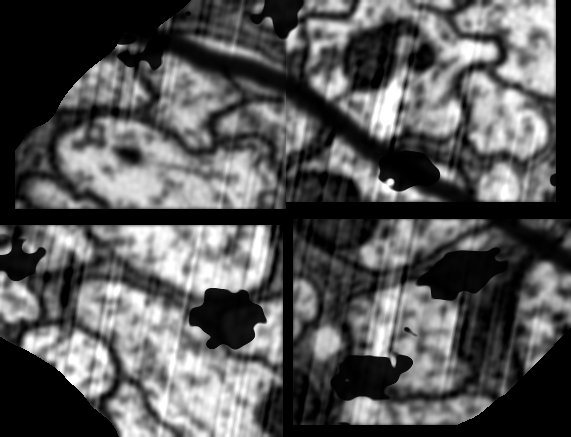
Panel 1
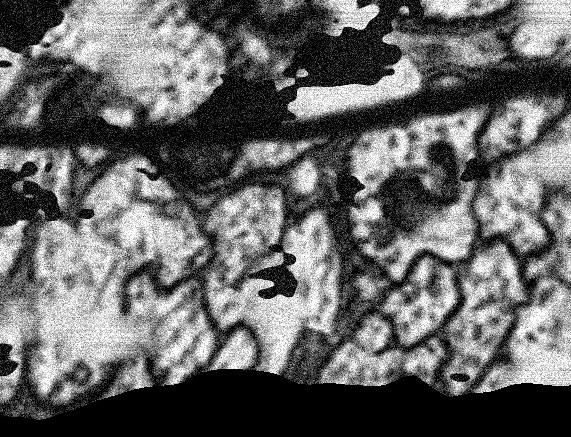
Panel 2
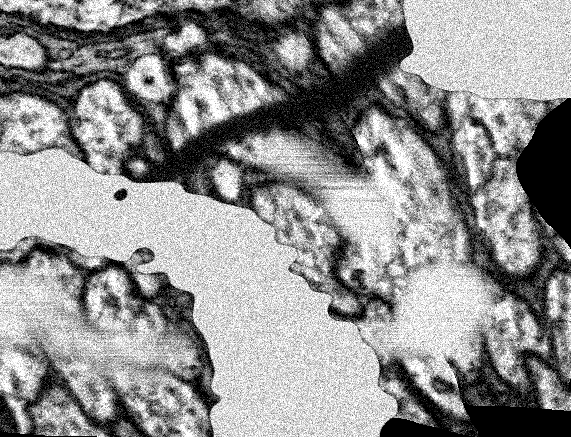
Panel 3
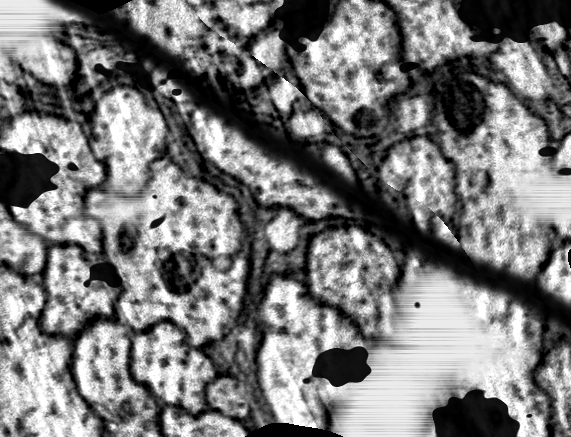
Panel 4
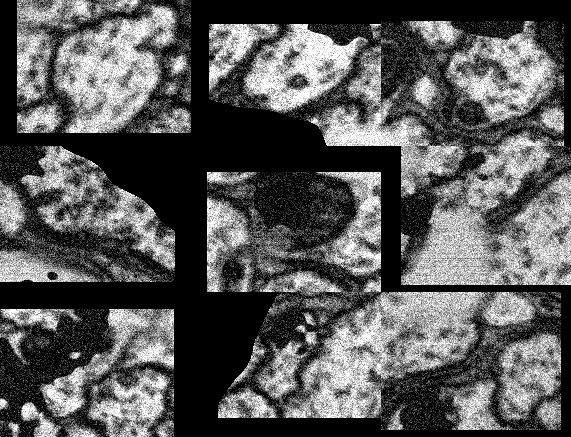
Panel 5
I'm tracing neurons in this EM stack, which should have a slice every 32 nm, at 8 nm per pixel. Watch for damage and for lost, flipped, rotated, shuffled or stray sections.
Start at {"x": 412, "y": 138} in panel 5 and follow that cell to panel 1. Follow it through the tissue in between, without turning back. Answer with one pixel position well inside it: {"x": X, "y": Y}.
{"x": 273, "y": 328}

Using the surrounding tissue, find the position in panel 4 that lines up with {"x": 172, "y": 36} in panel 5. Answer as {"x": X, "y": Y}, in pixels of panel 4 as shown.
{"x": 266, "y": 313}

